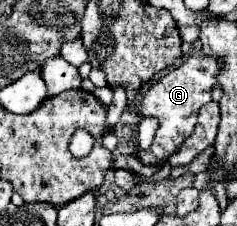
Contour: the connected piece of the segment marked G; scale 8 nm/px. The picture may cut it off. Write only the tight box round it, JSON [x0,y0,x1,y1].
[138,54,220,164]

